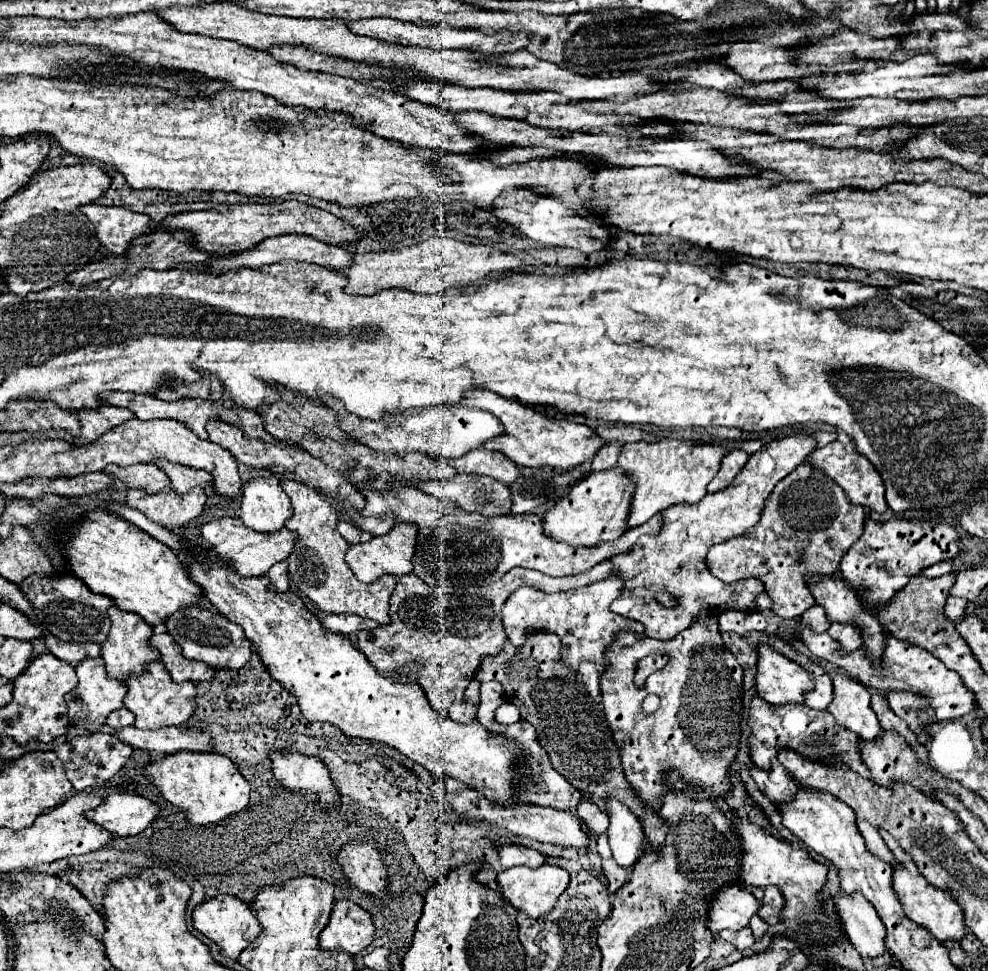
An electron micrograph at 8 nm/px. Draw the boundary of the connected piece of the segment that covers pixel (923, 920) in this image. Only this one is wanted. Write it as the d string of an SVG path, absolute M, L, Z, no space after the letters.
M883 831L883 839L887 843L887 847L897 855L897 863L901 867L895 867L893 871L893 887L903 903L903 909L907 911L907 917L911 921L915 921L917 925L925 927L927 931L931 931L931 935L939 941L949 941L949 939L963 939L967 935L967 927L965 927L965 917L963 917L963 907L957 903L955 895L949 889L939 889L935 885L931 885L915 867L915 863L911 863L911 859L907 859L905 851L899 847L899 843L887 835L887 831Z

